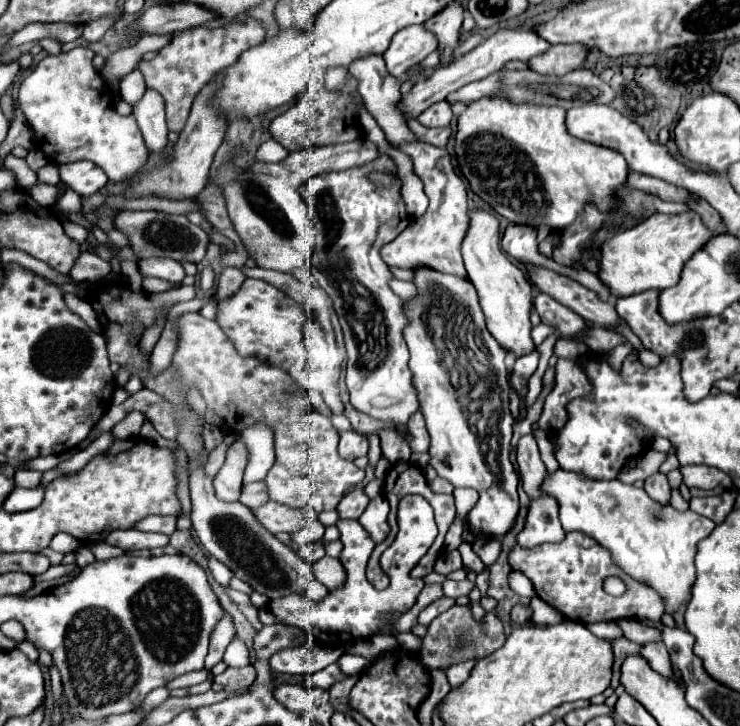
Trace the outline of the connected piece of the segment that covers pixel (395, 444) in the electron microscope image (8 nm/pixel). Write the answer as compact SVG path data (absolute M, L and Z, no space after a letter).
M393 428L381 430L381 450L383 450L385 458L389 458L393 464L395 462L407 462L411 456L409 444Z

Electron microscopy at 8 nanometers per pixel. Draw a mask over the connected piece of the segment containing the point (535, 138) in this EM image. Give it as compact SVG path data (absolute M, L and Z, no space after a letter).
M483 96L475 102L467 102L457 116L455 134L455 158L461 174L469 180L471 190L485 200L497 214L515 224L541 226L547 224L553 230L563 230L575 216L583 212L585 202L599 206L607 212L615 208L613 190L627 182L625 158L609 148L583 142L571 136L565 128L567 110L561 106L541 104L515 104L505 96Z

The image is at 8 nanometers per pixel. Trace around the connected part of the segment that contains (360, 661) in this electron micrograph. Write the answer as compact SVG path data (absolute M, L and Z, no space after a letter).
M343 654L339 658L339 666L345 674L361 674L363 668L367 668L369 660L365 660L363 656L355 656L355 654Z

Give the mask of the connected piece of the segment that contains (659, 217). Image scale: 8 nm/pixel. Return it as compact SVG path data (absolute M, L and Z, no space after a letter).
M697 212L681 214L653 214L637 226L623 230L609 238L601 252L601 280L611 288L615 298L645 292L649 288L665 290L679 282L685 262L701 250L707 240L711 240L713 230L709 230Z

